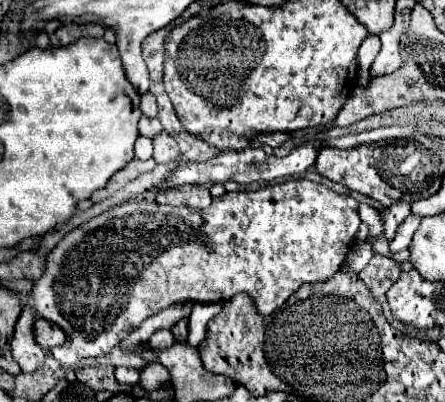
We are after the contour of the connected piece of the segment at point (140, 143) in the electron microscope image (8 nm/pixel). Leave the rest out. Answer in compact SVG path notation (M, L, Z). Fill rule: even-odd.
M138 137L136 139L136 159L150 159L152 157L152 139L148 137Z

